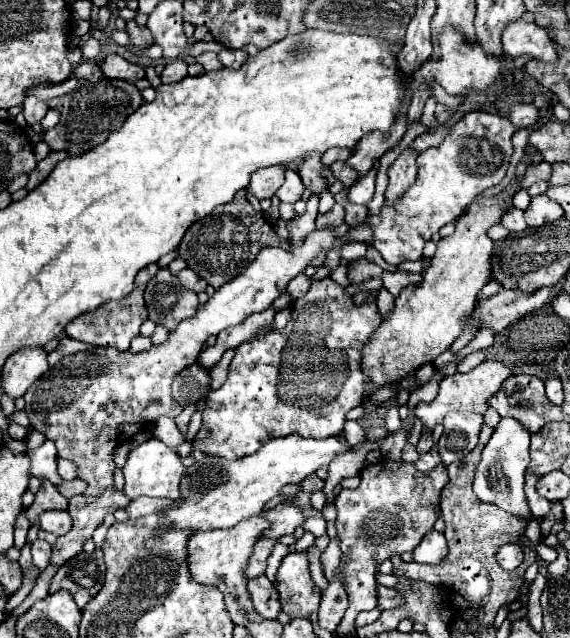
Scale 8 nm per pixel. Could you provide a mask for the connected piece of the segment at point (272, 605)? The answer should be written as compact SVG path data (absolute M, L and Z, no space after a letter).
M266 575L254 577L248 581L248 591L252 595L254 609L264 617L264 619L276 619L280 611L280 601L274 585L268 581Z

